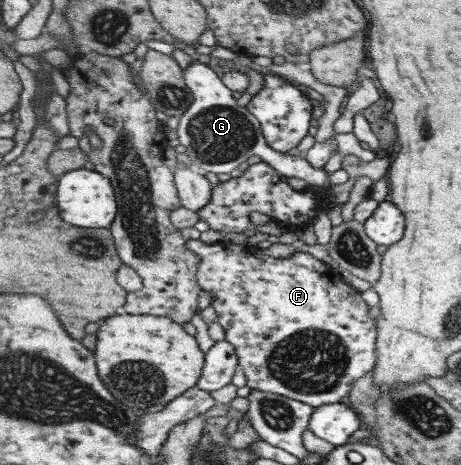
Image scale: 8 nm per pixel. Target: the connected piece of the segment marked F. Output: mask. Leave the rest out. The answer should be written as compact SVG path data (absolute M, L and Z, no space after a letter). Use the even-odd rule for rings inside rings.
M188 239L187 245L200 257L198 284L214 295L212 307L218 313L217 322L225 330L225 339L234 344L238 352L246 386L250 389L282 394L317 408L345 401L354 384L376 369L377 318L370 315L371 307L362 299L362 292L345 283L336 266L329 267L304 252L276 258L247 244L206 244L199 239Z

